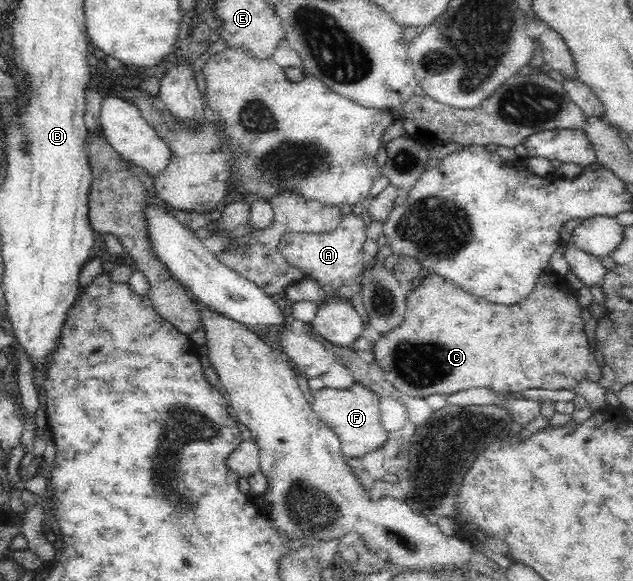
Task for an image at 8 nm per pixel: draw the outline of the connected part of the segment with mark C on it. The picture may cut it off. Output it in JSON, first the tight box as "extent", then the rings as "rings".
{"extent":[372,271,601,396],"rings":[[[552,271],[537,280],[527,299],[510,306],[481,301],[481,298],[465,293],[462,287],[437,274],[422,275],[411,293],[407,294],[403,323],[383,334],[374,343],[372,353],[376,365],[384,372],[387,381],[395,386],[398,396],[451,395],[481,387],[501,395],[525,389],[573,391],[582,381],[598,382],[601,379],[601,365],[593,356],[593,348],[585,334],[582,312],[575,288],[567,287],[565,277],[563,279]]]}

